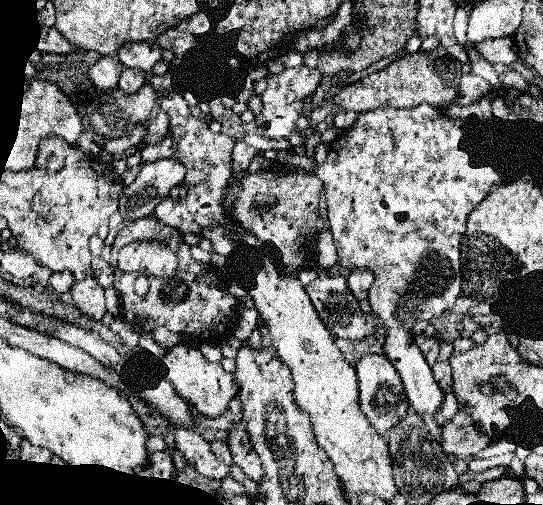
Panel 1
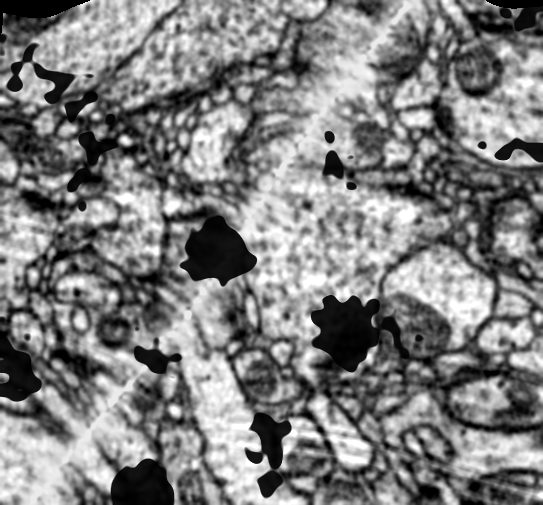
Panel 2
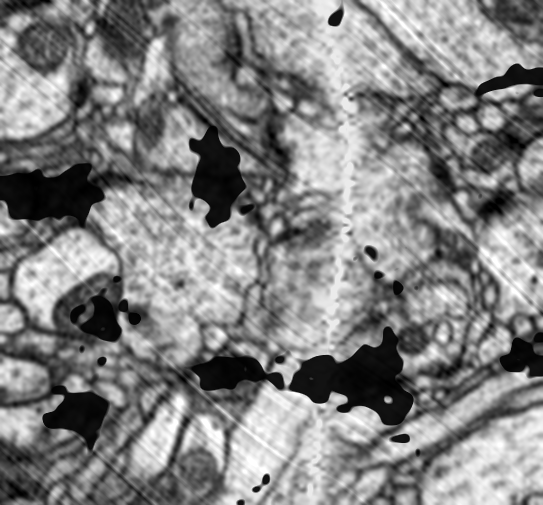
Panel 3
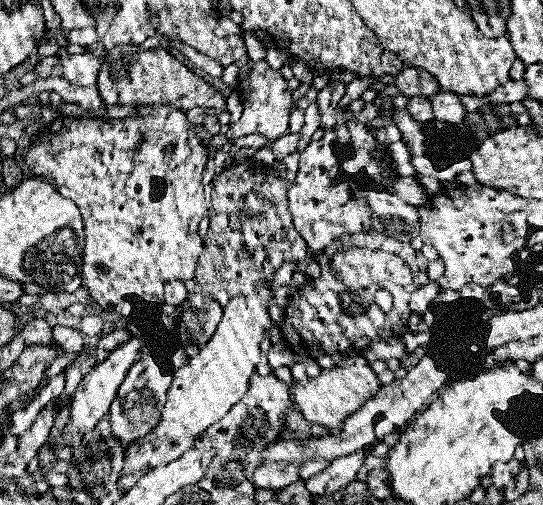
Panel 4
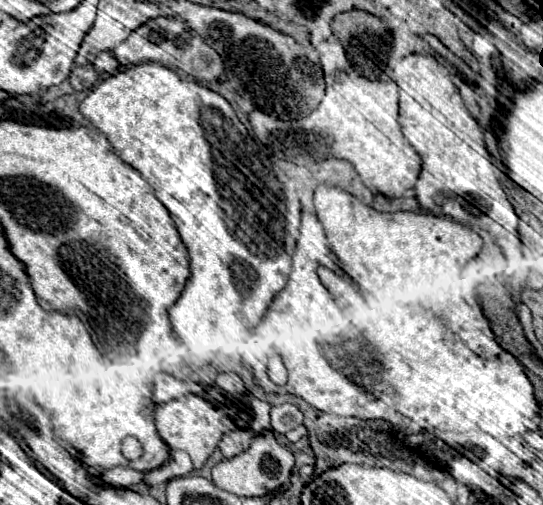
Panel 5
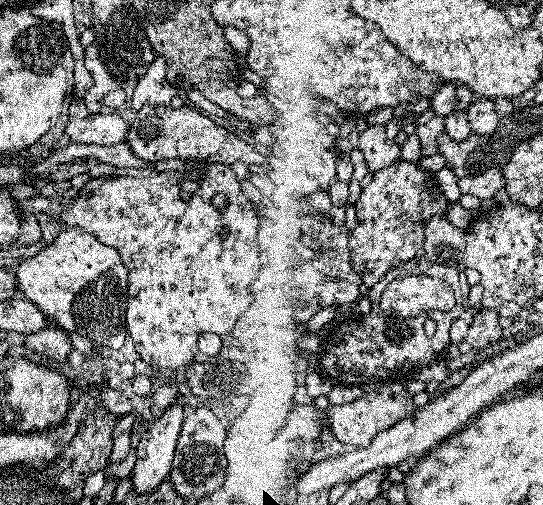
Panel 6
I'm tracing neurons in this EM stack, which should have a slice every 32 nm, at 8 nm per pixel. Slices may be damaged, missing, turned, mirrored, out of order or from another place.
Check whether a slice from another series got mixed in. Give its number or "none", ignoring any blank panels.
5

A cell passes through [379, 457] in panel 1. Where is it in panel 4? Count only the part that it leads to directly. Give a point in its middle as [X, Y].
[205, 388]

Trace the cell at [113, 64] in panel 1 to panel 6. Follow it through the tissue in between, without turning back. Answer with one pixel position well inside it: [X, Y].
[482, 116]

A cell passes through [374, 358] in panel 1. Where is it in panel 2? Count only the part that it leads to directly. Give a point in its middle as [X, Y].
[301, 451]

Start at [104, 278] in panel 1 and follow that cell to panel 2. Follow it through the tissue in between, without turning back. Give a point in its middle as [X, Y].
[42, 309]

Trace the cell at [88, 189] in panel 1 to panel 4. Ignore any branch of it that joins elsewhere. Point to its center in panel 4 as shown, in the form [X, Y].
[489, 232]

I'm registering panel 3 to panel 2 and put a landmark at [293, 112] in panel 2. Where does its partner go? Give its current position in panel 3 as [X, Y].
[236, 118]

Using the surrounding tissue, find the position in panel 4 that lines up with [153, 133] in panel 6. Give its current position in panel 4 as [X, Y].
[121, 76]

